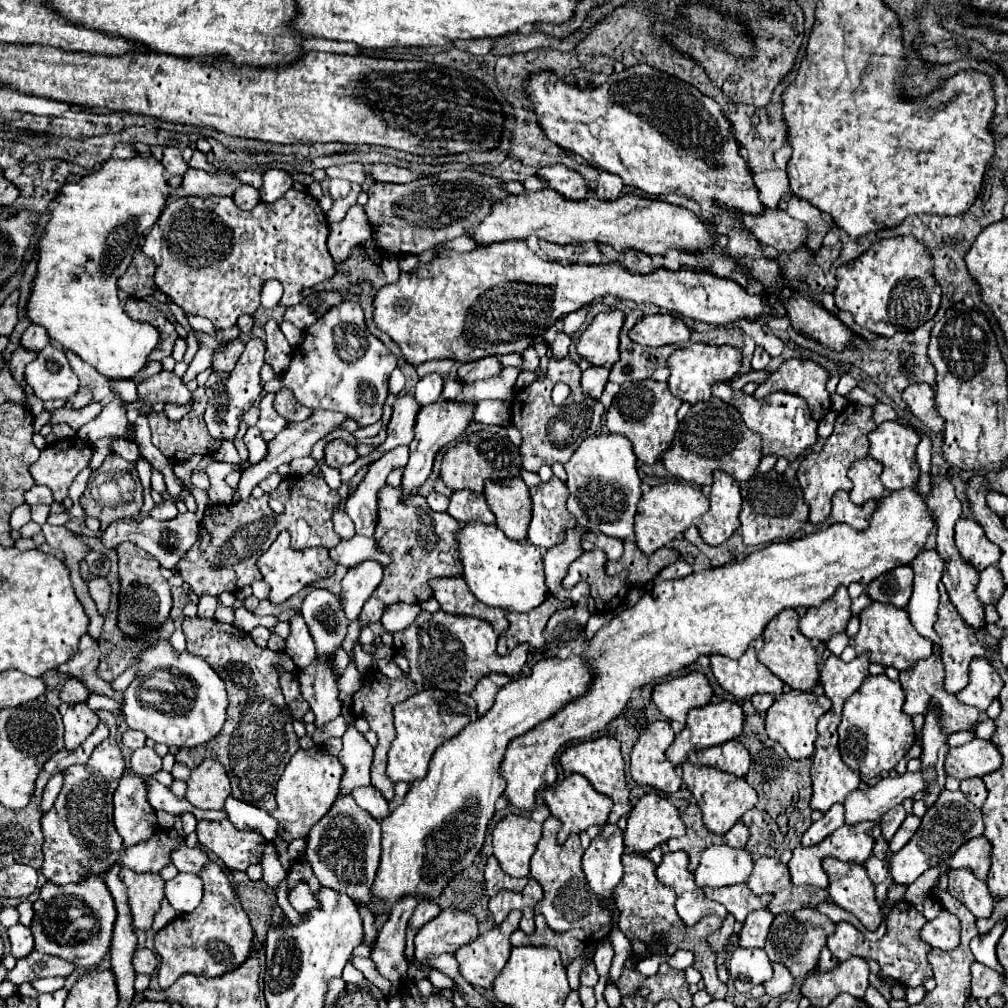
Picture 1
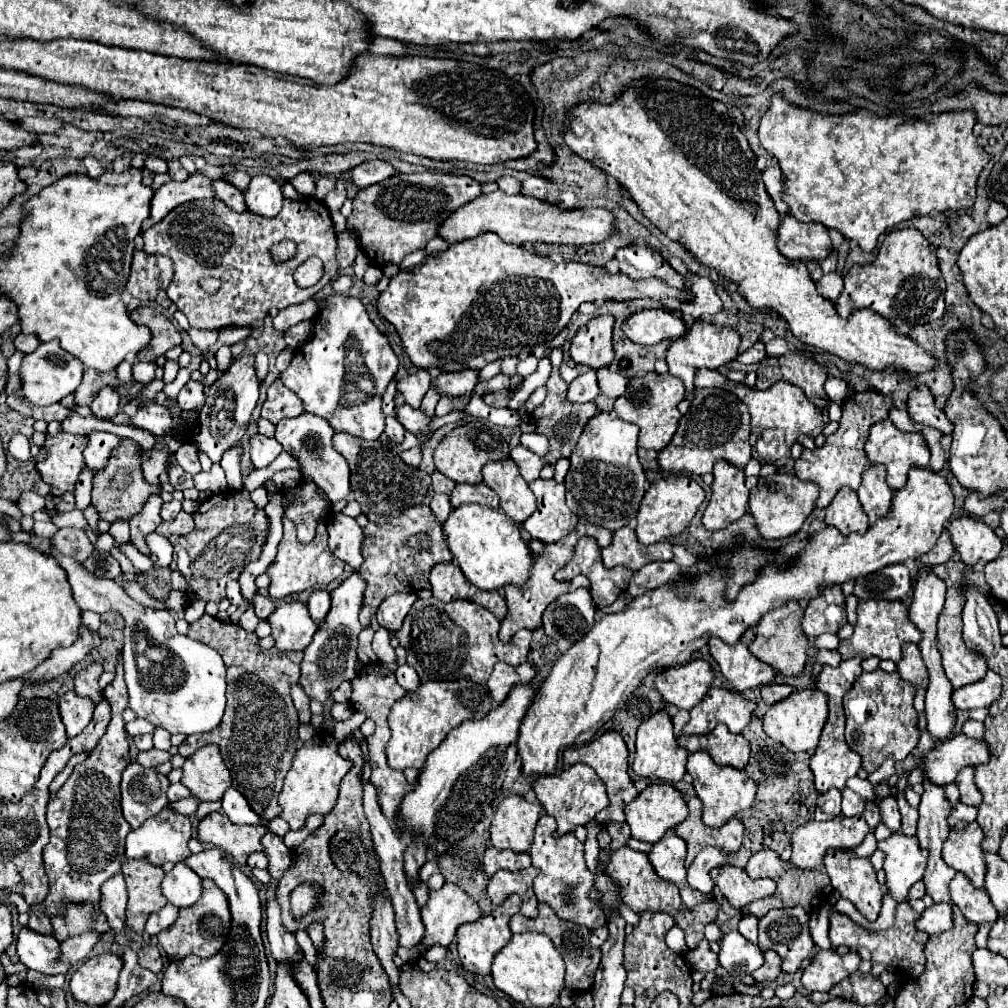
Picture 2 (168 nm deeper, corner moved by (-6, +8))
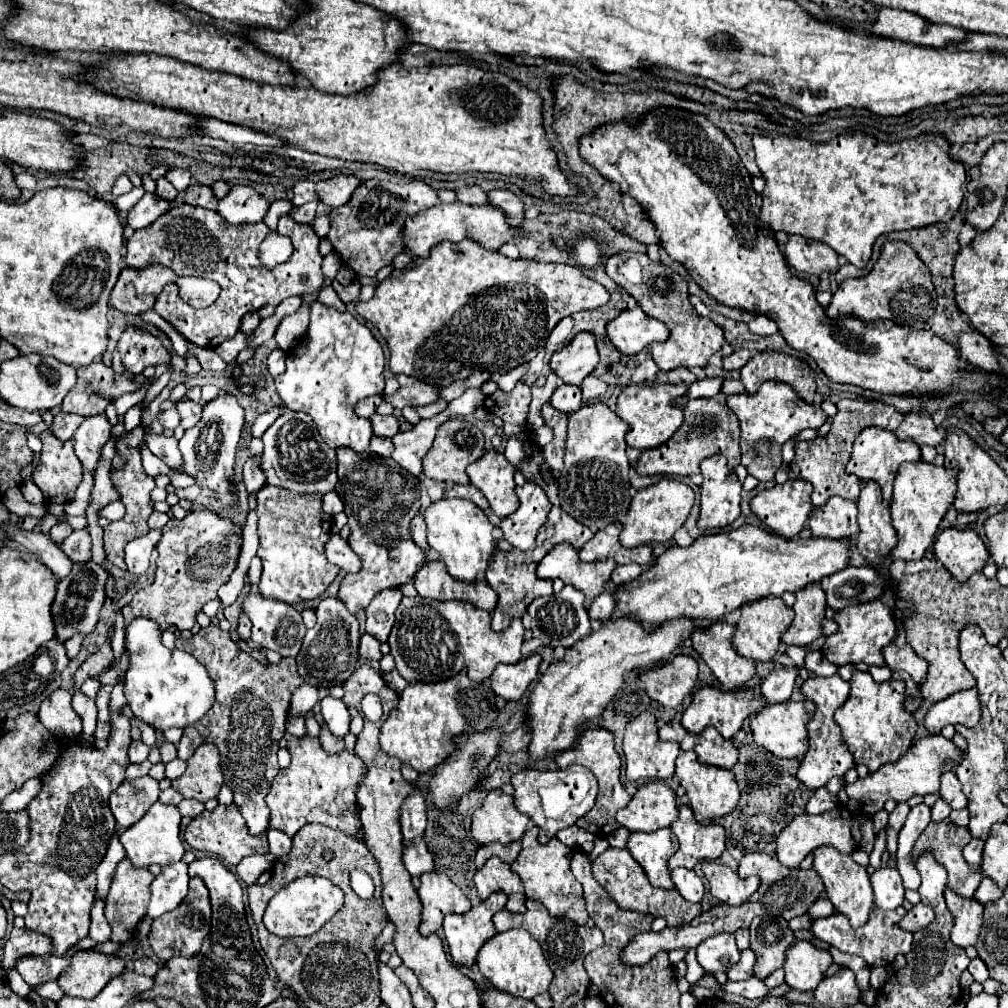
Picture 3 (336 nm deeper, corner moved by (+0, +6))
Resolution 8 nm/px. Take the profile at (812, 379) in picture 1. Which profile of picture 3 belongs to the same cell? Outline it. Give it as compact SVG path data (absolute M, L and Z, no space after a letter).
M761 352L741 368L741 382L745 384L747 394L755 394L767 380L779 380L793 386L793 390L809 404L815 400L817 384L811 376L809 364L789 354Z

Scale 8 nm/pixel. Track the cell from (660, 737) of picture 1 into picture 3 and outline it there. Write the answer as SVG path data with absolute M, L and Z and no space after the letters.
M651 712L639 714L635 720L631 720L625 728L623 738L623 752L625 752L625 776L627 780L667 780L675 774L675 760L681 752L677 742L663 742L657 734L655 716Z

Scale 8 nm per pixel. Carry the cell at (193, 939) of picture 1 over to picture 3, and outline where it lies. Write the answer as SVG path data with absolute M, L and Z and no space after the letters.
M191 878L187 898L175 910L171 910L171 914L163 914L163 918L153 920L149 944L161 962L167 962L169 958L175 958L175 956L191 958L201 950L201 944L203 944L205 936L209 934L209 928L211 928L209 890L201 878Z

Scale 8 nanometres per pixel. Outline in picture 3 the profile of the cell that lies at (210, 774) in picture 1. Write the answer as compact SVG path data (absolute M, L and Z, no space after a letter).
M201 744L187 760L187 770L173 780L173 788L185 798L207 802L215 798L223 786L219 752L211 744Z

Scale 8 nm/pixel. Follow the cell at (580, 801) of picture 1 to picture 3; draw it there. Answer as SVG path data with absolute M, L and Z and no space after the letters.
M573 764L565 770L523 770L511 778L515 788L515 806L519 812L527 814L539 828L539 842L547 844L559 830L573 826L579 818L583 818L597 800L597 778L591 770Z

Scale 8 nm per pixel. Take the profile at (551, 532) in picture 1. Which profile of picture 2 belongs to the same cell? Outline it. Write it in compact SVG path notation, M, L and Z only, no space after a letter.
M541 480L529 484L537 496L537 510L521 524L533 540L539 542L557 542L561 536L573 532L577 516L565 504L565 486L555 480Z

